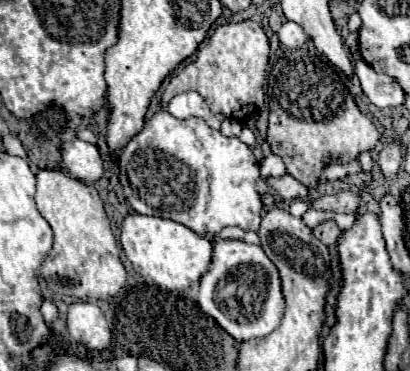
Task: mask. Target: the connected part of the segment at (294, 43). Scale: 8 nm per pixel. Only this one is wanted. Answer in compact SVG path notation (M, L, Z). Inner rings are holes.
M284 22L278 30L278 40L280 40L280 46L282 48L300 48L304 44L306 34L302 34L302 28L296 24L296 22Z

